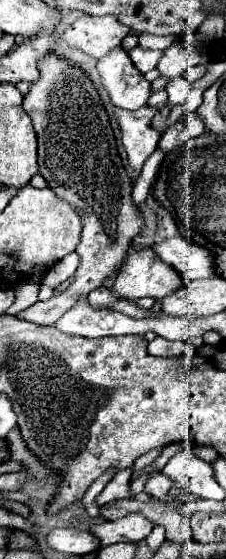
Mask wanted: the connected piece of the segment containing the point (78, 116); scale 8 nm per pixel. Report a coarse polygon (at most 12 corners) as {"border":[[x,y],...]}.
{"border":[[43,59],[23,107],[39,173],[83,221],[65,293],[17,315],[53,325],[107,285],[145,219],[81,69]]}

